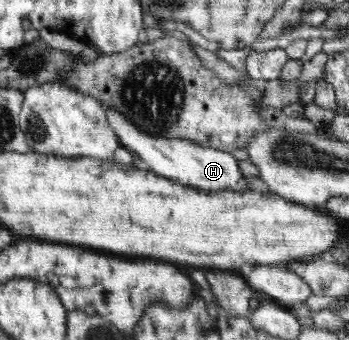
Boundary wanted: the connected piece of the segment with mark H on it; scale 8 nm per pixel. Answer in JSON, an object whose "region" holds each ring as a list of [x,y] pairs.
{"region":[[[112,105],[104,107],[108,124],[119,138],[121,146],[132,152],[145,169],[202,192],[228,192],[228,190],[248,192],[248,190],[251,190],[248,188],[246,177],[242,175],[239,162],[233,154],[202,146],[191,140],[148,135],[136,128],[132,121],[128,121],[126,116],[122,115]]]}

